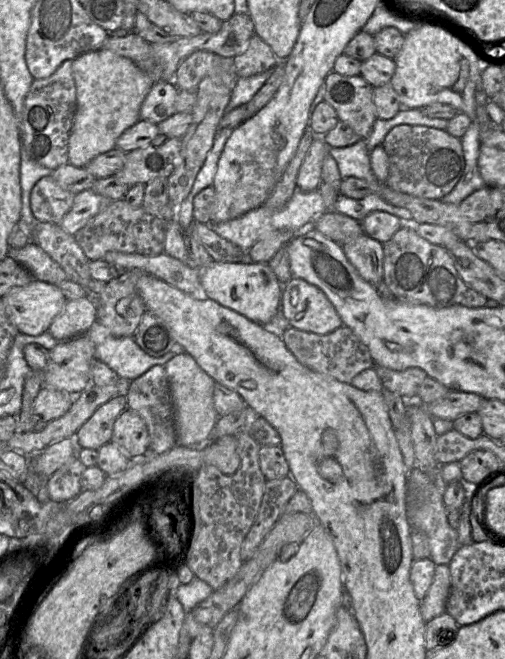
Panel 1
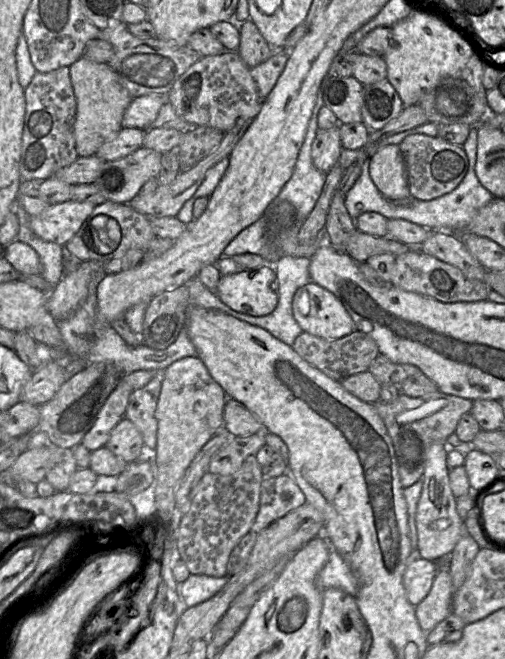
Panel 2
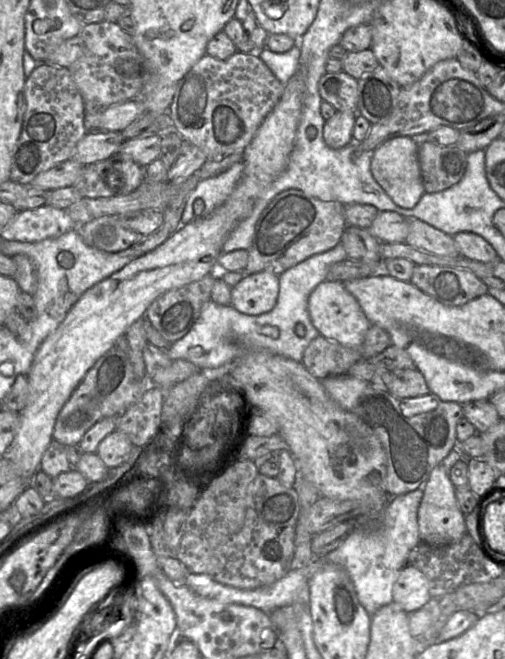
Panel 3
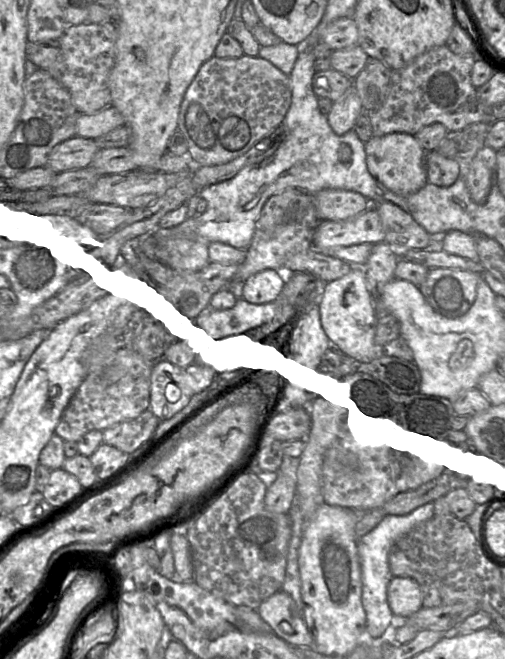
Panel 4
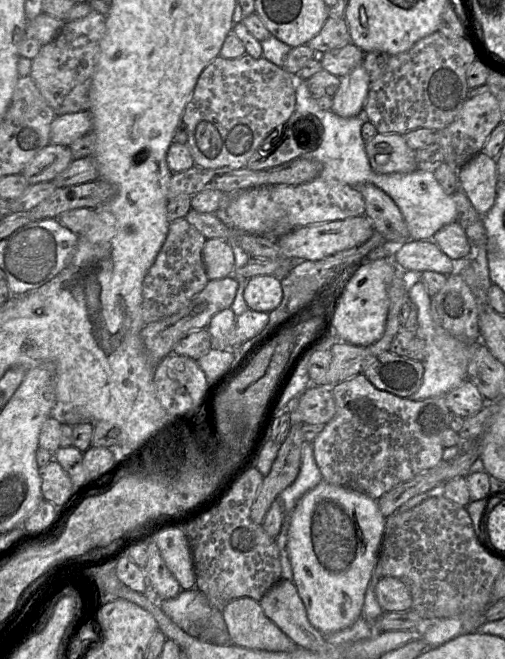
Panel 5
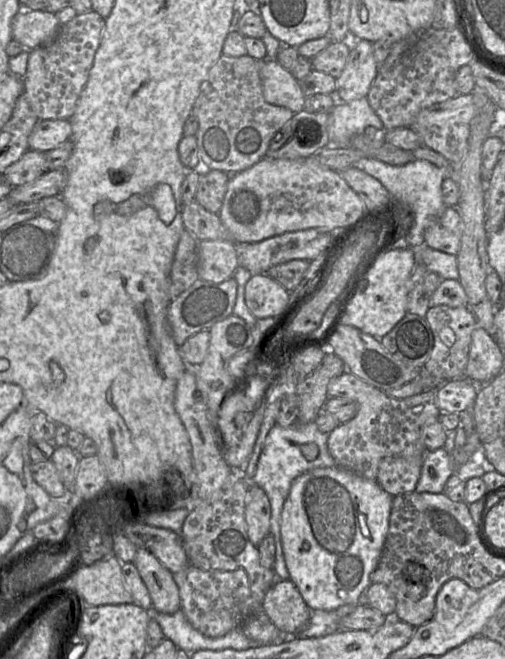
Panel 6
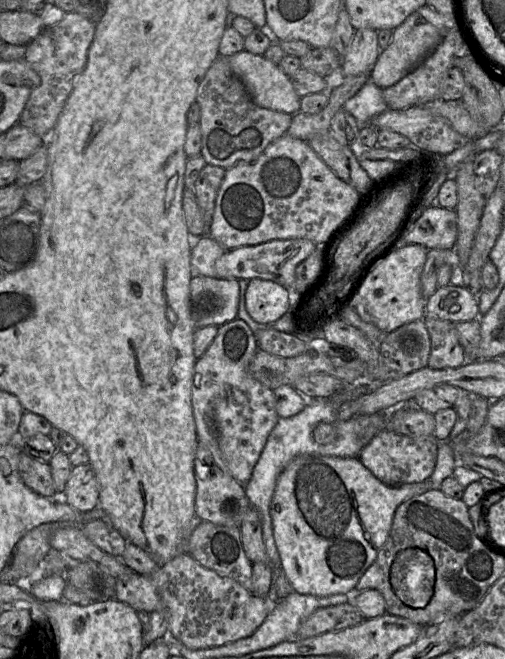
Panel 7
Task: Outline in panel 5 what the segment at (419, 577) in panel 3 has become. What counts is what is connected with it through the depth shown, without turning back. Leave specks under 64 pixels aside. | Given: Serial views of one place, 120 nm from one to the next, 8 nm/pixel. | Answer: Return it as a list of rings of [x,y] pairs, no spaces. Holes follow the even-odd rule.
[[[394,577],[380,578],[375,587],[375,595],[384,612],[406,611],[412,604],[408,587]]]

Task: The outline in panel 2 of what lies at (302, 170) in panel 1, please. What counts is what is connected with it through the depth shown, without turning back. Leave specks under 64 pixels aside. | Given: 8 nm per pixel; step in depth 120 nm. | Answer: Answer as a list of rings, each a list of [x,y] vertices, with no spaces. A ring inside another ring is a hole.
[[[339,126],[318,129],[311,149],[313,165],[327,174],[338,163],[342,148]]]

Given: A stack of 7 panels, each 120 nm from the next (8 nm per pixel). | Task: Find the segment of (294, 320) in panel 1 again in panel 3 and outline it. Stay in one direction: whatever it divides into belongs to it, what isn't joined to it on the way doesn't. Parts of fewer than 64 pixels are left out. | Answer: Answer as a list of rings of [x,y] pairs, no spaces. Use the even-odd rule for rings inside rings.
[[[330,280],[321,282],[309,296],[308,311],[320,335],[348,348],[359,349],[367,331],[372,326],[356,298],[346,290],[341,282]]]

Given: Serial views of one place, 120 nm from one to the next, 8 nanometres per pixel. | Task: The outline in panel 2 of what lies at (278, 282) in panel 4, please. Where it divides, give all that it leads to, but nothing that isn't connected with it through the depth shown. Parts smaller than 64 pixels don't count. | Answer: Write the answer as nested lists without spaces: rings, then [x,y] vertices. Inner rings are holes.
[[[273,265],[221,276],[216,295],[231,309],[251,316],[272,313],[279,301]]]

